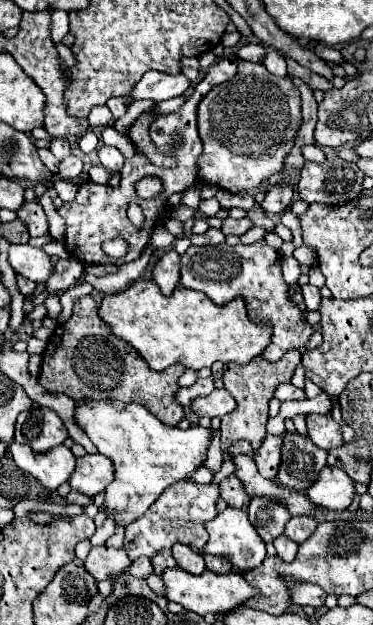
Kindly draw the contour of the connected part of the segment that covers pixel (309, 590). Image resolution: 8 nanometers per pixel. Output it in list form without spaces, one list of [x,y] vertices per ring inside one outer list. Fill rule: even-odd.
[[[290,579],[286,581],[288,585],[288,591],[290,591],[290,599],[294,605],[312,605],[312,607],[322,607],[324,601],[326,601],[326,593],[322,587],[314,585],[314,583],[304,583],[304,581],[296,581],[296,579]]]

